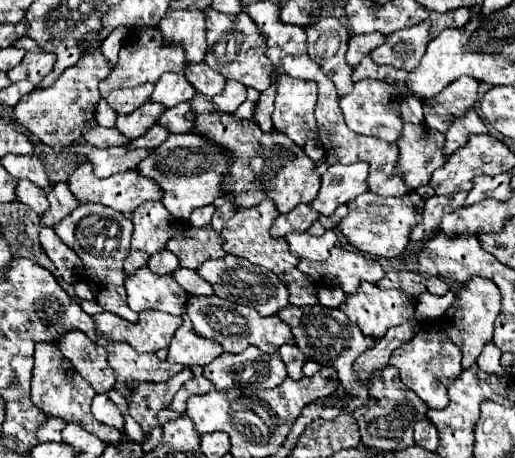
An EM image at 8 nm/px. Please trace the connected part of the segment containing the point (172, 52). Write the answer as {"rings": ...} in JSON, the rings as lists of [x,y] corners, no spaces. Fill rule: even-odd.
{"rings":[[[141,28],[125,40],[119,52],[119,62],[111,70],[111,74],[99,84],[99,92],[103,98],[107,98],[113,88],[133,88],[145,82],[157,82],[165,72],[181,72],[185,64],[187,62],[185,62],[185,54],[181,46],[165,44],[159,28]]]}

